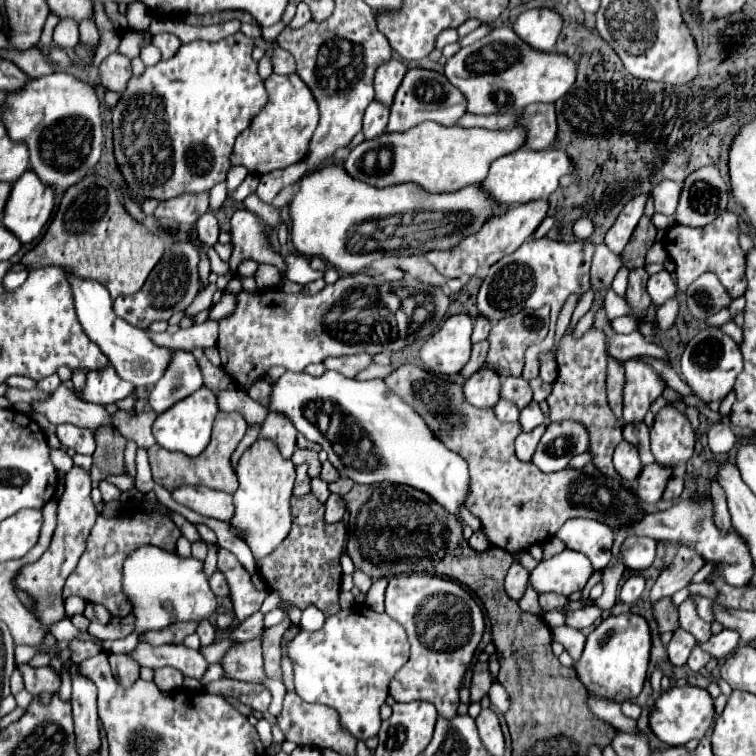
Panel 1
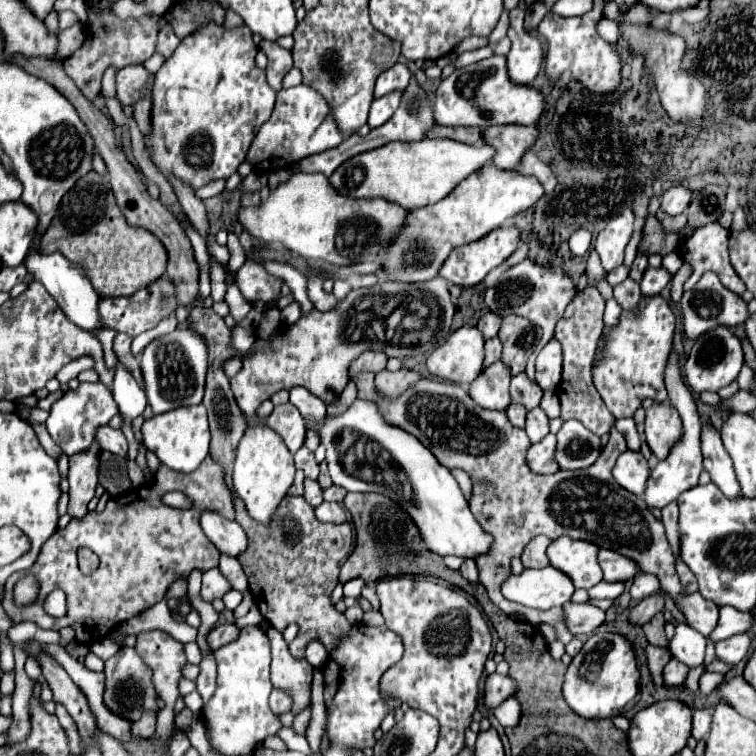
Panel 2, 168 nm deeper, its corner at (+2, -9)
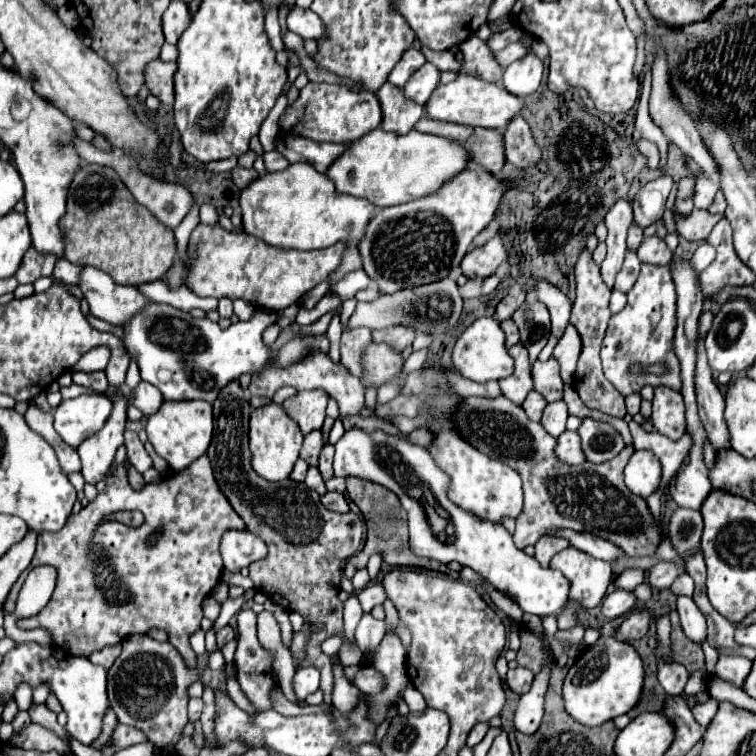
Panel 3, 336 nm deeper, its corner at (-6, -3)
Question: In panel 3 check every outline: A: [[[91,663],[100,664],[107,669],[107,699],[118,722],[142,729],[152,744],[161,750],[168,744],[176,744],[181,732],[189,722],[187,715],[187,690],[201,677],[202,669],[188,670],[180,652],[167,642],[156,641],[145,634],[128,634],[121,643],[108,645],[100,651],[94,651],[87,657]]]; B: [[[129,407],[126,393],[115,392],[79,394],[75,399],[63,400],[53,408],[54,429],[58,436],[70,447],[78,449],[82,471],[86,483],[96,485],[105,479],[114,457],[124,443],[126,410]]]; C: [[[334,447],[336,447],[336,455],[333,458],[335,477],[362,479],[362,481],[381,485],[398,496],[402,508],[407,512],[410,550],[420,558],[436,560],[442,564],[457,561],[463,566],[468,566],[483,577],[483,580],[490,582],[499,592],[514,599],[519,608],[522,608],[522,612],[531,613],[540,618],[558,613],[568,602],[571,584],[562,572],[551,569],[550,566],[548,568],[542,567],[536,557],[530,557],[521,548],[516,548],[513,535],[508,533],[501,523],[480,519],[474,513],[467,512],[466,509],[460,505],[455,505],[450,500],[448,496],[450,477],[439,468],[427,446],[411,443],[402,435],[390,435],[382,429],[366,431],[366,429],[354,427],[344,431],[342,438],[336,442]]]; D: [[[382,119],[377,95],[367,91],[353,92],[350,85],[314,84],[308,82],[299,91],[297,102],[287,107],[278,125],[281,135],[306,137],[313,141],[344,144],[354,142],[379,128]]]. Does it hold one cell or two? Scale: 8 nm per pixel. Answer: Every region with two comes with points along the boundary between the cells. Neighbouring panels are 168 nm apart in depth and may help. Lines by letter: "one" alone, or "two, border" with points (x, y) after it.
A: two, border (121, 643), (119, 654), (112, 662), (109, 670)
B: two, border (104, 394), (113, 404), (107, 419), (93, 435), (83, 440), (76, 447)
C: one
D: one

